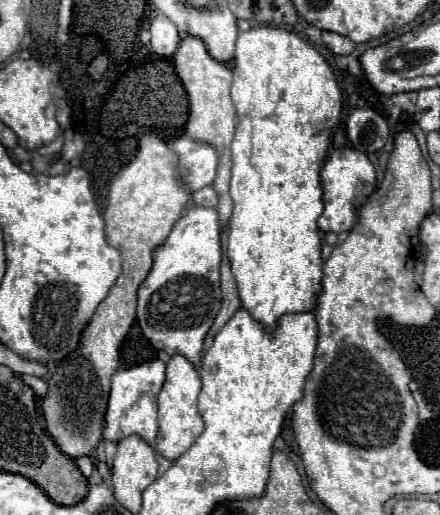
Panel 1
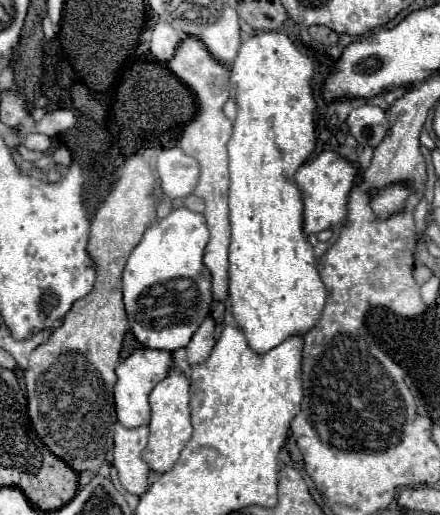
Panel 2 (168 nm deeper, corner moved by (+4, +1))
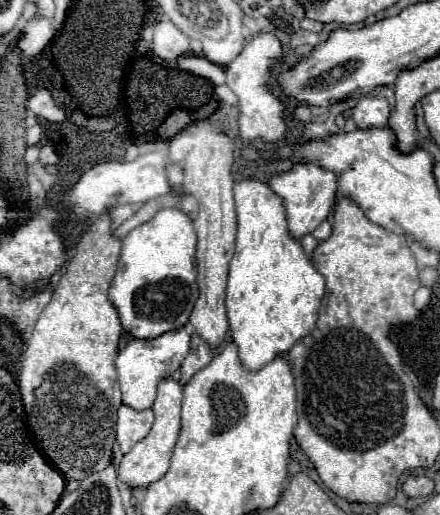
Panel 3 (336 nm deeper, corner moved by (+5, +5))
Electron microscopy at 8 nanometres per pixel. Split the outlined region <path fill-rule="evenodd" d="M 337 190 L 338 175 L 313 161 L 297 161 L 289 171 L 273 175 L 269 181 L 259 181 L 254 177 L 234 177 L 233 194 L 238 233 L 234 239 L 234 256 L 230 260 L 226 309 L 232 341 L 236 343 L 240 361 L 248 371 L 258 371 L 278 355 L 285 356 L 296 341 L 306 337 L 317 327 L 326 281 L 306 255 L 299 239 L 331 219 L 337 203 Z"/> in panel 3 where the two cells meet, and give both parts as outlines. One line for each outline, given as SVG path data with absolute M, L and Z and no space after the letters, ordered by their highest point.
M297 161L289 171L273 175L269 180L269 186L284 201L288 230L294 239L302 239L316 230L324 221L331 219L338 198L338 175L323 169L319 163Z
M236 176L233 180L233 194L236 215L238 216L238 233L236 233L236 239L234 239L234 256L230 260L230 275L228 275L226 288L226 309L229 327L232 331L232 341L234 341L238 347L239 358L242 365L244 365L248 371L258 371L258 369L262 369L262 367L271 363L278 355L285 356L296 341L302 339L302 337L306 337L306 335L309 335L314 328L317 327L320 305L322 305L324 292L326 290L326 281L324 276L314 267L311 258L306 255L300 240L294 239L292 233L288 230L288 218L284 201L282 197L279 197L278 194L271 189L269 181L259 181L254 177L248 177L248 179L246 179L246 177Z

